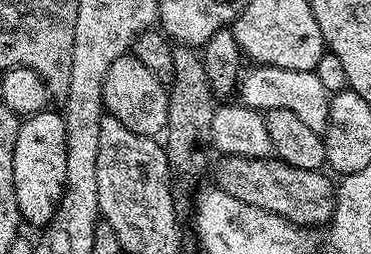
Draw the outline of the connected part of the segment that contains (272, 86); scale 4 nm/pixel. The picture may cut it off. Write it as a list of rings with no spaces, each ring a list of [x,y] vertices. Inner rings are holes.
[[[253,65],[242,74],[239,80],[240,102],[247,107],[264,113],[271,109],[291,109],[295,117],[305,122],[315,133],[324,136],[329,124],[329,101],[331,92],[323,89],[316,71],[300,71],[299,69],[279,69],[278,67],[262,67]]]

